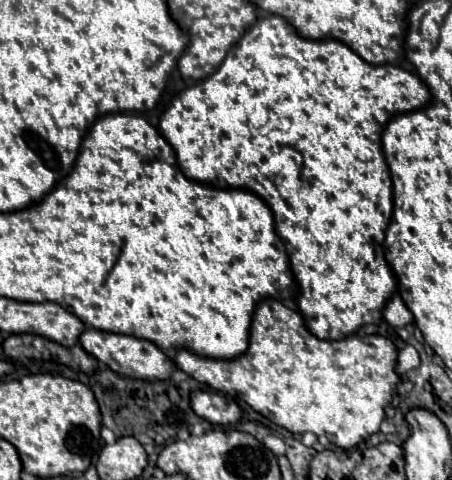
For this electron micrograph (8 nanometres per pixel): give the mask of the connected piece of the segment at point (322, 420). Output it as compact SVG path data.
M275 298L263 300L251 322L249 346L241 356L231 360L207 358L185 348L177 348L171 356L173 364L185 374L193 376L197 382L203 382L219 392L231 394L247 402L255 412L269 418L271 422L287 428L293 434L323 434L339 448L353 448L363 438L379 432L379 424L385 418L383 408L389 404L391 392L395 390L399 376L395 374L397 348L389 338L351 334L341 340L319 340L303 324L301 314L283 306Z

